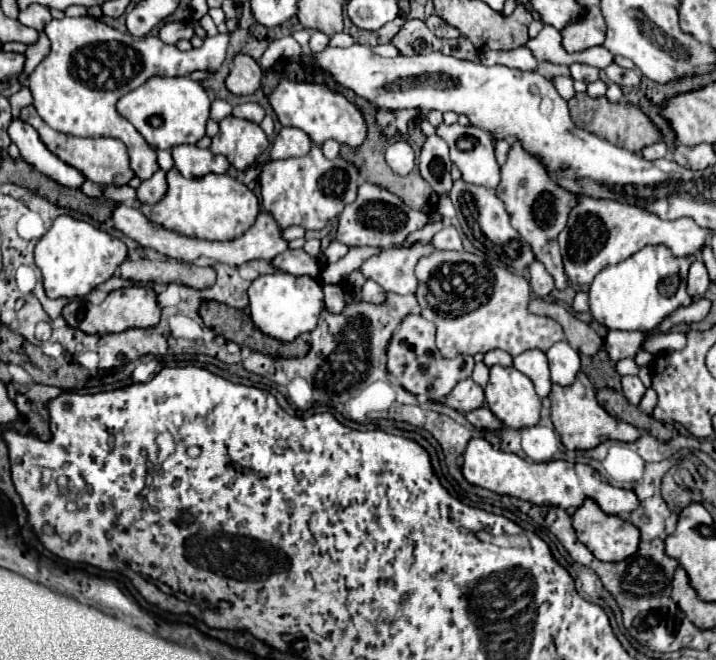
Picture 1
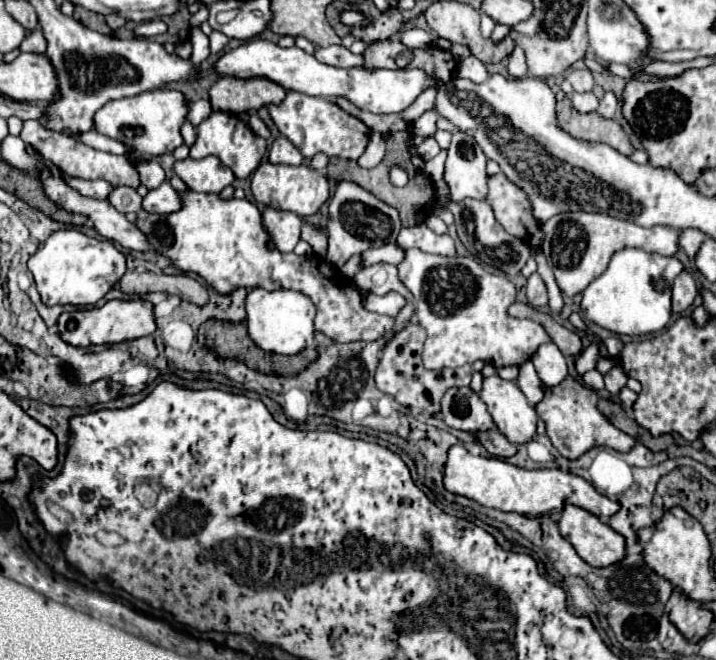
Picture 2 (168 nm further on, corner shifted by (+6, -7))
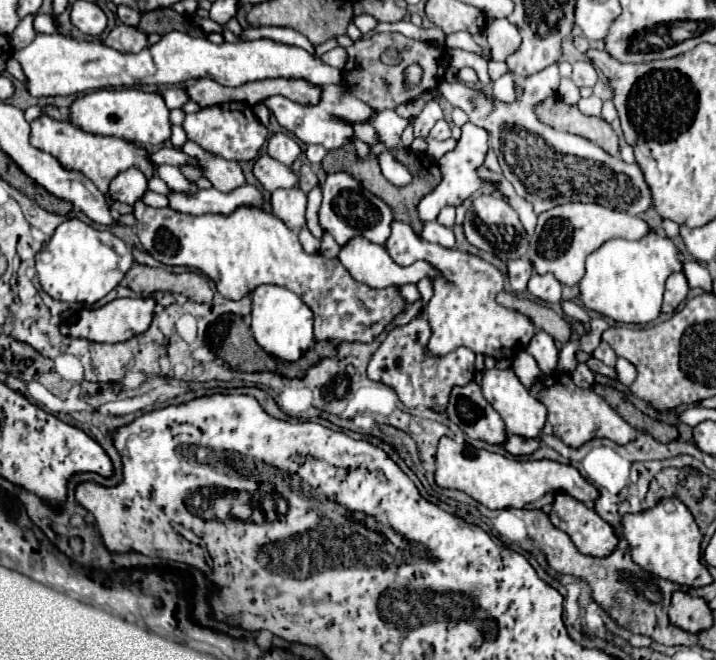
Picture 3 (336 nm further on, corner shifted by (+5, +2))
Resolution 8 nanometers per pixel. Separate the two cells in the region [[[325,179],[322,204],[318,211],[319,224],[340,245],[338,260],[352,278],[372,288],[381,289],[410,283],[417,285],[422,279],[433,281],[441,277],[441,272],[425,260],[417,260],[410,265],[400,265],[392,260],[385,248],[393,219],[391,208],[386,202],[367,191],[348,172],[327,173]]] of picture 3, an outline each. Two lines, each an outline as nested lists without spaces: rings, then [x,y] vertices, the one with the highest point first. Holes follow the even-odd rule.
[[[338,171],[327,173],[324,188],[322,188],[322,204],[318,211],[318,218],[322,230],[330,233],[338,245],[354,236],[365,236],[375,244],[383,244],[390,236],[390,223],[392,222],[392,211],[386,202],[382,201],[362,187],[348,172]]]
[[[354,236],[350,240],[340,245],[338,260],[343,264],[344,269],[350,272],[352,278],[356,281],[367,284],[372,288],[388,288],[388,286],[401,287],[404,284],[415,284],[422,279],[433,281],[441,277],[441,272],[425,260],[417,260],[410,265],[400,265],[392,260],[385,245],[375,244],[374,241],[368,240],[365,236]]]

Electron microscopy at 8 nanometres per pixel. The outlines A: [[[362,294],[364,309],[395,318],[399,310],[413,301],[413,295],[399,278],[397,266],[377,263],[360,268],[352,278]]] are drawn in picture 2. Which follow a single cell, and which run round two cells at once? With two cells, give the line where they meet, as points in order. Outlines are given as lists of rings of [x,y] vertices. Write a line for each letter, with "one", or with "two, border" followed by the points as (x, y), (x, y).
A: two, border (362, 296), (368, 292), (381, 295), (394, 291), (400, 294), (406, 302)

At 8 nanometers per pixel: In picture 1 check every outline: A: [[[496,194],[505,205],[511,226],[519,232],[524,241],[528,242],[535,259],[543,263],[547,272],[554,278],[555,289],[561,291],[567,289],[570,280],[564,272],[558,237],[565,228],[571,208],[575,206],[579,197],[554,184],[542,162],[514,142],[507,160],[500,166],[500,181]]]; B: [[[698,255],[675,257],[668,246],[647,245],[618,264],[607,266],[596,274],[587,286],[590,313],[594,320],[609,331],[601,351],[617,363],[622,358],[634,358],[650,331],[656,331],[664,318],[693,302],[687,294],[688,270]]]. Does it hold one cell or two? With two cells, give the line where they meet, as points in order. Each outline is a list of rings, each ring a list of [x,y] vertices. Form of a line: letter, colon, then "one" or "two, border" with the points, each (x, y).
A: one
B: two, border (609, 330), (636, 330), (646, 333)

